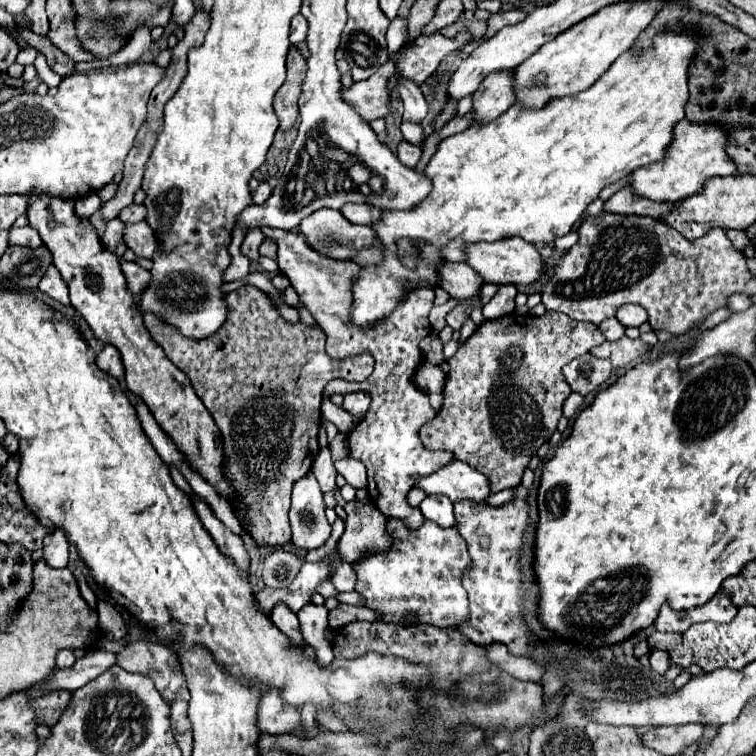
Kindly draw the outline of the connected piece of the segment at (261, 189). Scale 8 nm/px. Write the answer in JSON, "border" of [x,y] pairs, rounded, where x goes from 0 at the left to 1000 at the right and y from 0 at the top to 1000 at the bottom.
{"border":[[[347,239],[336,253],[333,253],[333,269],[339,269],[339,271],[344,271],[344,269],[349,269],[354,261],[357,261],[357,255],[360,255],[360,247],[357,247],[357,242],[352,242],[352,239]]]}

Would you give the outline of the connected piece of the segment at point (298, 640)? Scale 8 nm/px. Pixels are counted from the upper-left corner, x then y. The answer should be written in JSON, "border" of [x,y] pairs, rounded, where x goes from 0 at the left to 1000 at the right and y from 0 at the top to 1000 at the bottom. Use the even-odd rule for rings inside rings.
{"border":[[[370,798],[368,803],[362,803],[357,819],[362,821],[362,827],[381,843],[384,853],[397,858],[402,856],[402,843],[399,843],[399,835],[397,835],[397,824],[394,824],[394,816],[392,811],[386,811],[376,798]]]}

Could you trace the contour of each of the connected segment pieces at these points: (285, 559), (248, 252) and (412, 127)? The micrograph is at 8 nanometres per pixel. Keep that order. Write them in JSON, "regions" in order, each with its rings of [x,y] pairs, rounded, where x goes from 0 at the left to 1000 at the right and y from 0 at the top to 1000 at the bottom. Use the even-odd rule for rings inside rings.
{"regions":[[[[362,729],[352,737],[349,742],[349,755],[347,755],[347,766],[352,771],[352,776],[360,779],[378,779],[389,761],[394,761],[397,755],[397,737],[392,737],[389,731],[381,729]]],[[[336,303],[336,306],[328,306],[325,308],[325,313],[323,313],[323,319],[320,319],[320,327],[317,327],[317,332],[320,332],[320,337],[323,340],[328,340],[331,345],[339,345],[344,337],[341,337],[341,327],[344,327],[344,321],[349,319],[349,311],[347,311],[347,306],[344,303]]],[[[533,161],[529,168],[532,176],[534,176],[534,184],[540,187],[540,189],[545,189],[545,192],[550,192],[550,194],[561,194],[561,168],[558,168],[558,163],[544,163],[544,161]]]]}

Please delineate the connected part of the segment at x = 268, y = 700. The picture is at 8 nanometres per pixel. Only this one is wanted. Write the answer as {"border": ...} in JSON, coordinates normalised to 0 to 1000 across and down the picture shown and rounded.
{"border":[[[354,911],[347,919],[344,938],[341,938],[341,956],[347,970],[373,972],[389,970],[397,964],[397,940],[389,933],[376,930],[370,911]]]}

